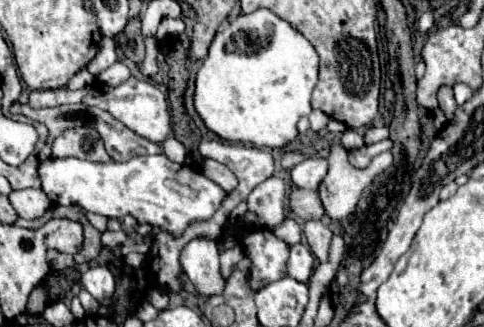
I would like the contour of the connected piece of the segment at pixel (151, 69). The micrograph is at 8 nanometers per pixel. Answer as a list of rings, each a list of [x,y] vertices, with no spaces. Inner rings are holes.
[[[145,37],[145,43],[146,58],[144,58],[144,62],[142,62],[142,74],[144,74],[144,76],[148,76],[148,78],[152,78],[152,76],[158,72],[158,42],[153,37]]]

